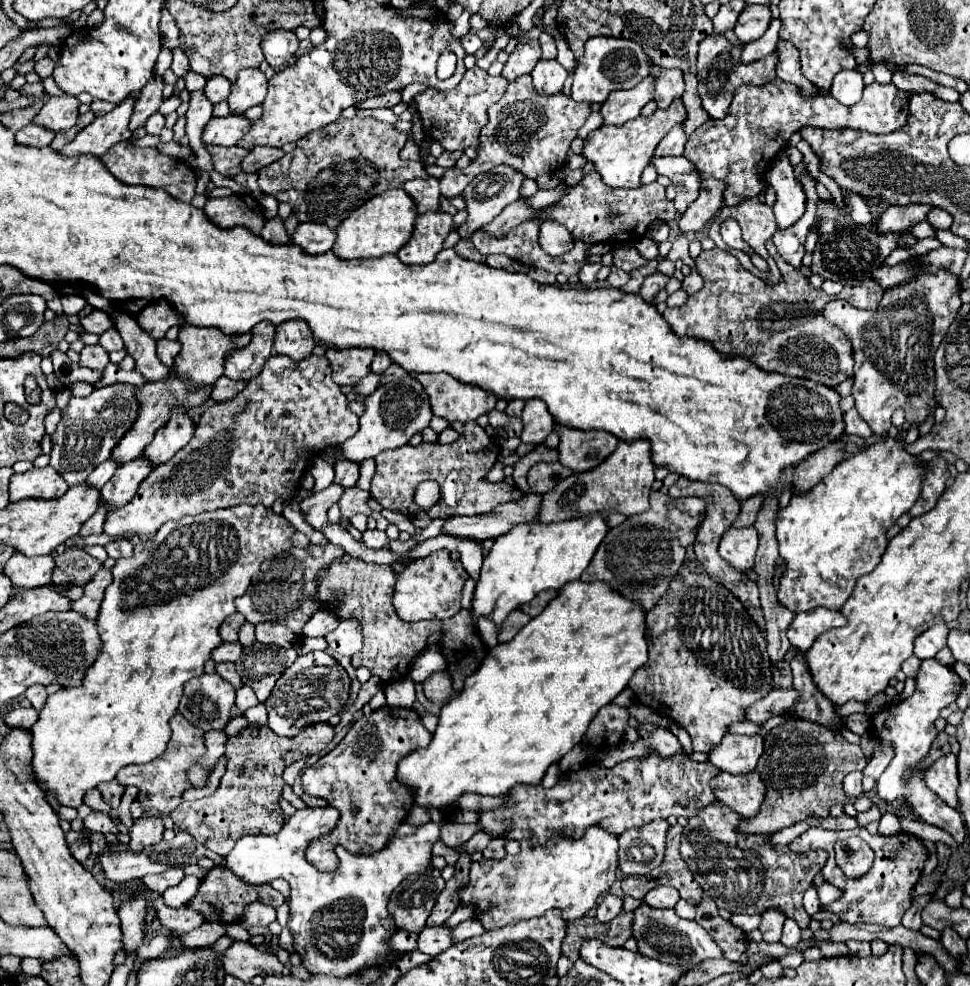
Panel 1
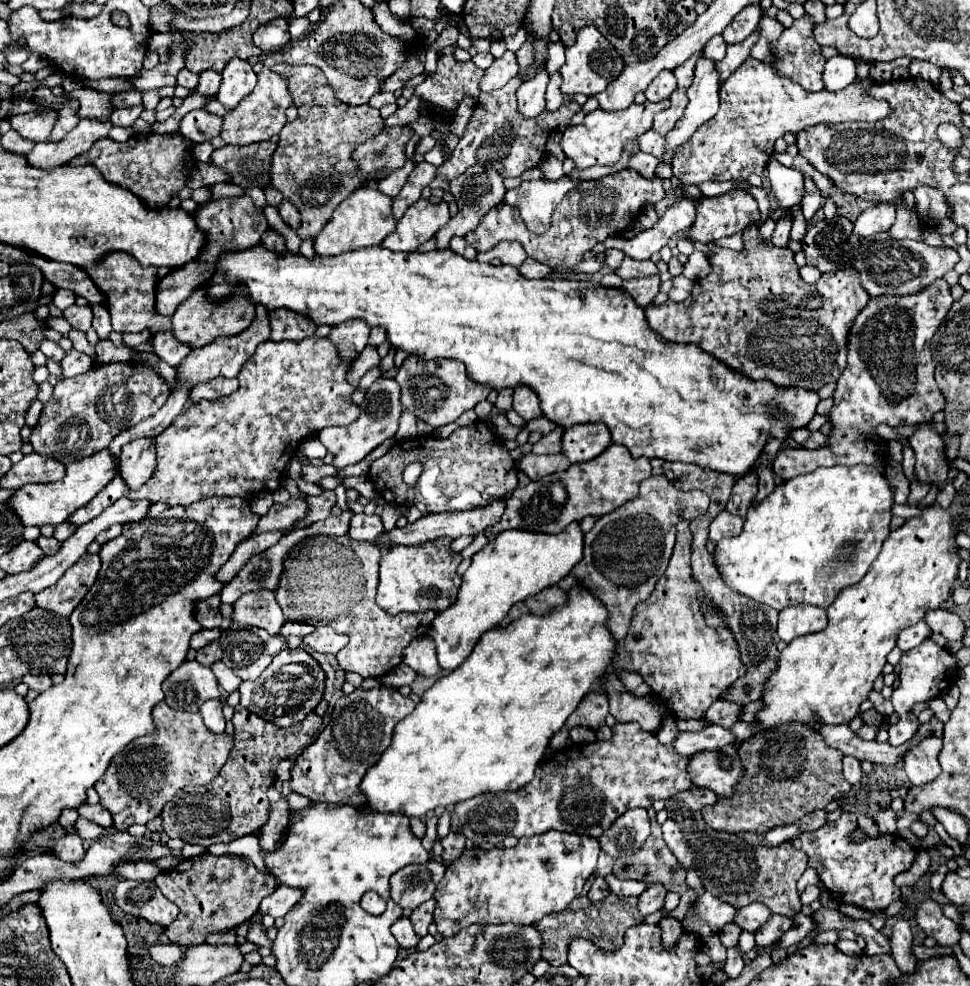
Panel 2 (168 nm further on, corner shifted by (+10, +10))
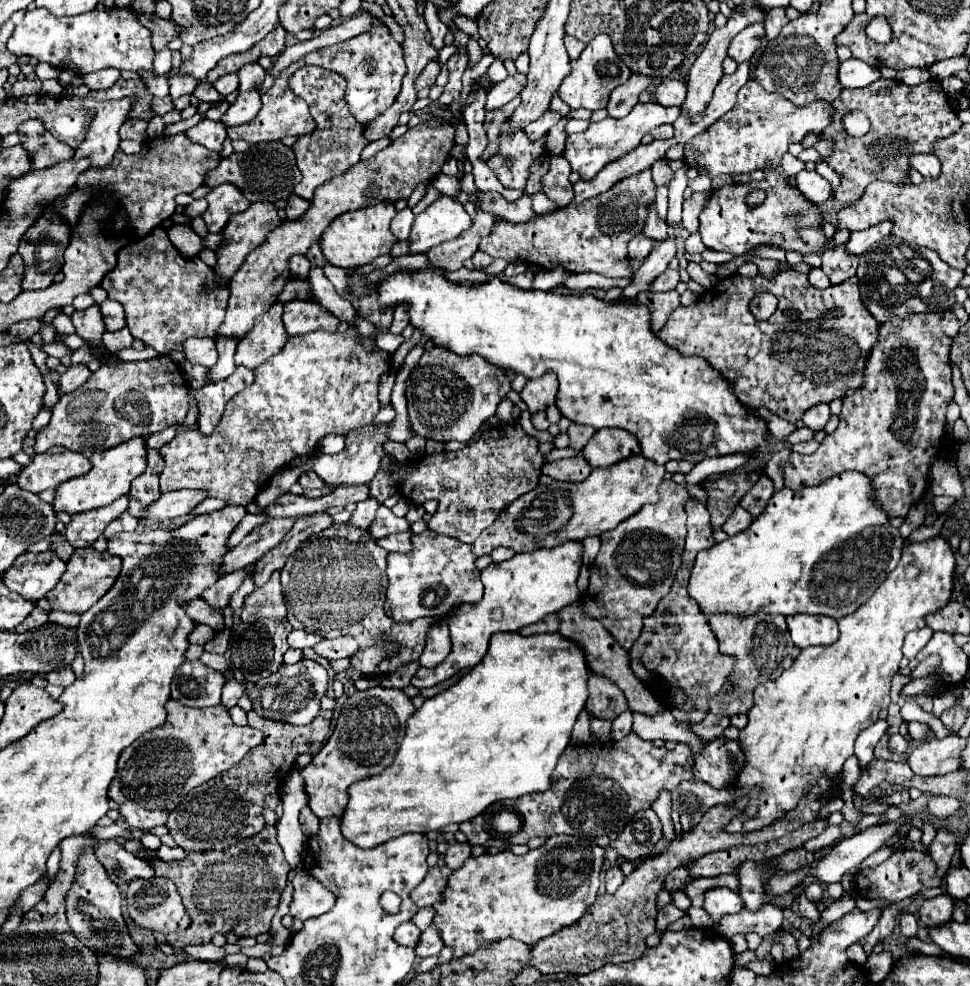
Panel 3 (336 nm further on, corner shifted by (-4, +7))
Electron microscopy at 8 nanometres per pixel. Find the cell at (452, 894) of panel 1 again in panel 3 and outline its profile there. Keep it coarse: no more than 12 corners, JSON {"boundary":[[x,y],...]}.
{"boundary":[[429,926],[419,938],[415,954],[437,956],[443,948],[439,932]]}

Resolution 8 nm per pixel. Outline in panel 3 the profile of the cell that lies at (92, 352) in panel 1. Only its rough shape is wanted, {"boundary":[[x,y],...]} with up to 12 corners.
{"boundary":[[69,366],[57,392],[77,390],[91,376],[87,366]]}

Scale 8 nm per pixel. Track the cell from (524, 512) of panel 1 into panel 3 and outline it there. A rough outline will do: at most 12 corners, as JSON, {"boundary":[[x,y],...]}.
{"boundary":[[411,532],[391,534],[375,540],[387,552],[407,554]]}

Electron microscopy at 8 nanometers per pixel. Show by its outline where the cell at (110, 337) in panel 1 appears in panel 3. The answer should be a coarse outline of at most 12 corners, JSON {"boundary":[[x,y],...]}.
{"boundary":[[107,298],[99,304],[109,332],[125,326],[123,306]]}

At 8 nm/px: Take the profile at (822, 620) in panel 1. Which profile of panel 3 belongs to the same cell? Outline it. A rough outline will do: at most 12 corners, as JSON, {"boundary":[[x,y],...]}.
{"boundary":[[811,614],[787,616],[797,648],[833,644],[837,620]]}

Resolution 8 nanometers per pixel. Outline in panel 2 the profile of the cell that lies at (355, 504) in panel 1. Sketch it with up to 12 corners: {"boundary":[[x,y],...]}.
{"boundary":[[333,491],[307,497],[309,515],[291,529],[327,519],[337,505]]}

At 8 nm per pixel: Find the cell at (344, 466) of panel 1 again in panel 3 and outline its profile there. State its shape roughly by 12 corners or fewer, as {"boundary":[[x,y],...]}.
{"boundary":[[303,472],[299,484],[303,488],[323,488],[319,476]]}

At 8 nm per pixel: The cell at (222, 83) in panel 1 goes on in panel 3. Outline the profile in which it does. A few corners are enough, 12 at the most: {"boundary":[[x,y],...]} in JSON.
{"boundary":[[237,74],[221,76],[213,86],[221,96],[239,88]]}

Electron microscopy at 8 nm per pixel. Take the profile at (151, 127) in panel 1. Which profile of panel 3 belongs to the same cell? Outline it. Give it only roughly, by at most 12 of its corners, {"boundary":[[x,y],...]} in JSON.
{"boundary":[[139,74],[153,96],[169,94],[169,84],[163,76]]}

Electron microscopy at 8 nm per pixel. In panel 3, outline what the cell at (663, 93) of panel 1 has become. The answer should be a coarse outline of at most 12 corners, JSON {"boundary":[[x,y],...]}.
{"boundary":[[665,78],[653,90],[661,106],[681,106],[685,82]]}

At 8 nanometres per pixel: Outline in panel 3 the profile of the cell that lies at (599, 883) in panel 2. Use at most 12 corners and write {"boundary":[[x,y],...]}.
{"boundary":[[619,866],[605,872],[607,892],[613,894],[621,882],[623,872]]}

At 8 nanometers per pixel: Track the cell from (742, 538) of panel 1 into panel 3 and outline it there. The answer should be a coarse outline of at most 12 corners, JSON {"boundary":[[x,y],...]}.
{"boundary":[[741,506],[723,524],[729,536],[749,528],[753,516]]}

